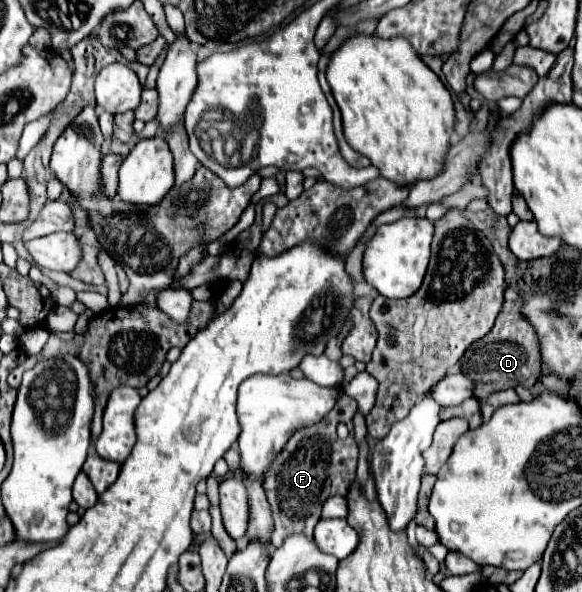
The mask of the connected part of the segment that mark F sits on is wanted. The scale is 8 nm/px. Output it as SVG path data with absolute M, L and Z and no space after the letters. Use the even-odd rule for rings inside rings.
M341 394L341 398L337 398L335 408L319 424L301 428L289 438L283 452L271 464L269 474L265 474L263 488L275 520L271 534L271 544L275 548L279 548L285 536L293 532L303 532L307 536L313 536L313 528L321 518L323 502L335 492L347 496L349 486L355 482L355 468L359 456L359 448L355 446L353 430L351 430L353 428L351 420L355 412L357 412L357 402L351 396ZM339 422L345 422L349 426L349 436L345 440L339 440L335 434L335 426Z

